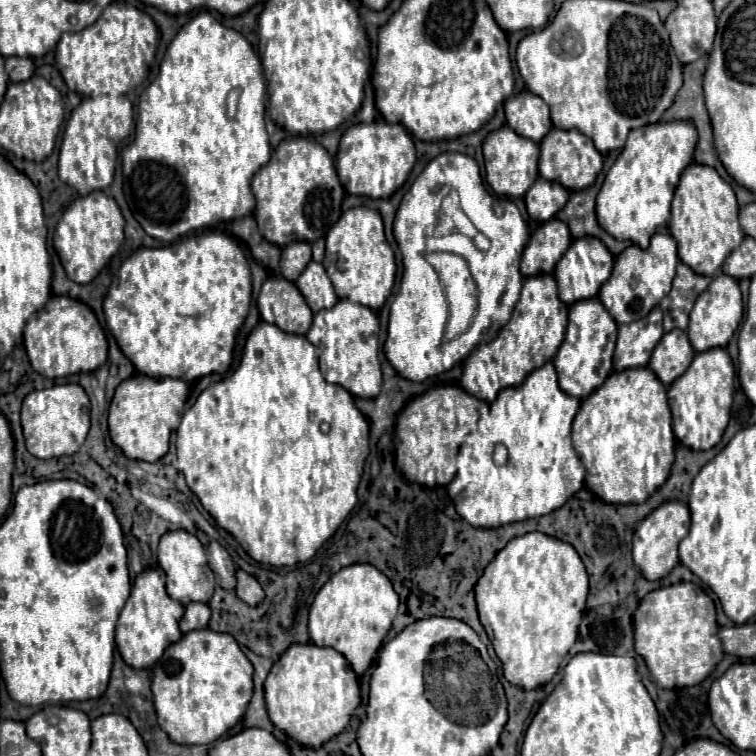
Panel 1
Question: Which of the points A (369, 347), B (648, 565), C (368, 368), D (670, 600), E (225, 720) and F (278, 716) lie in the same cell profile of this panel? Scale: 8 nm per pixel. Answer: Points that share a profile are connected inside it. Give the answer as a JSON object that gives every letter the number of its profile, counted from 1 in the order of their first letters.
{"A":1,"B":2,"C":1,"D":3,"E":4,"F":5}

